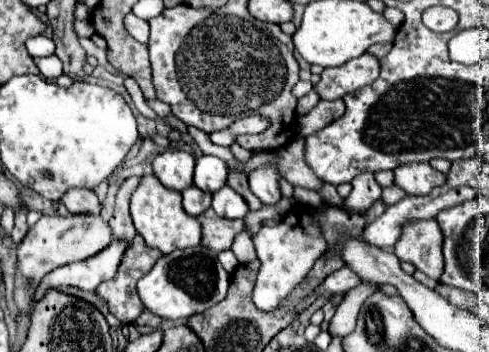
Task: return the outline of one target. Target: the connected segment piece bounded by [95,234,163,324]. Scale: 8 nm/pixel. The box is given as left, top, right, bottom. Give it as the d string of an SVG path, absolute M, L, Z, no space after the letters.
M137 234L137 236L133 238L133 244L125 250L117 274L115 274L111 280L105 280L105 282L101 282L101 284L97 286L97 290L95 290L97 296L107 302L109 312L111 312L117 320L121 320L123 324L133 324L133 322L143 314L145 306L143 306L141 300L139 300L139 294L137 294L135 284L137 284L137 280L139 280L141 276L145 276L145 274L153 268L153 264L155 264L161 256L163 256L163 254L161 254L159 250L149 248L149 246L145 244L145 240Z

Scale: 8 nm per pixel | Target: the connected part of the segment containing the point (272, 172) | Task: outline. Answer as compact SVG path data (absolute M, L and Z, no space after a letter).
M259 168L249 174L249 188L263 204L277 204L281 200L277 180L279 172L275 168Z

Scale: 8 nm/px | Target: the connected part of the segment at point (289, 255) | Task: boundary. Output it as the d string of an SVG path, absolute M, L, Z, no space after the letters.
M289 212L279 224L263 226L259 234L253 238L253 244L257 248L257 258L261 262L257 284L253 290L253 302L257 304L257 308L265 312L277 308L281 300L287 298L293 292L293 288L307 276L313 262L327 250L321 224L309 212L303 214Z

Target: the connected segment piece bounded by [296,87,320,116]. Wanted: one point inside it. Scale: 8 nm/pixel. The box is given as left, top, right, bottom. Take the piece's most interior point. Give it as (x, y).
(306, 103)

